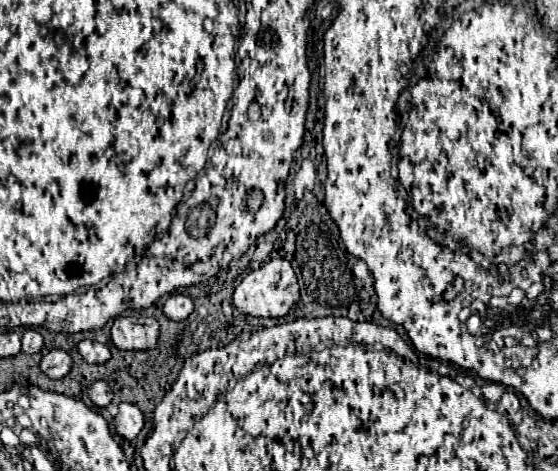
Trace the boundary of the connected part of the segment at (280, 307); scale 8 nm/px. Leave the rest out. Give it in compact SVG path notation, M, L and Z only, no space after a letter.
M285 258L269 260L267 264L249 272L233 292L233 304L239 312L249 314L249 316L263 316L263 318L281 318L281 316L285 316L297 300L299 300L297 276L291 268L289 260L285 260Z

